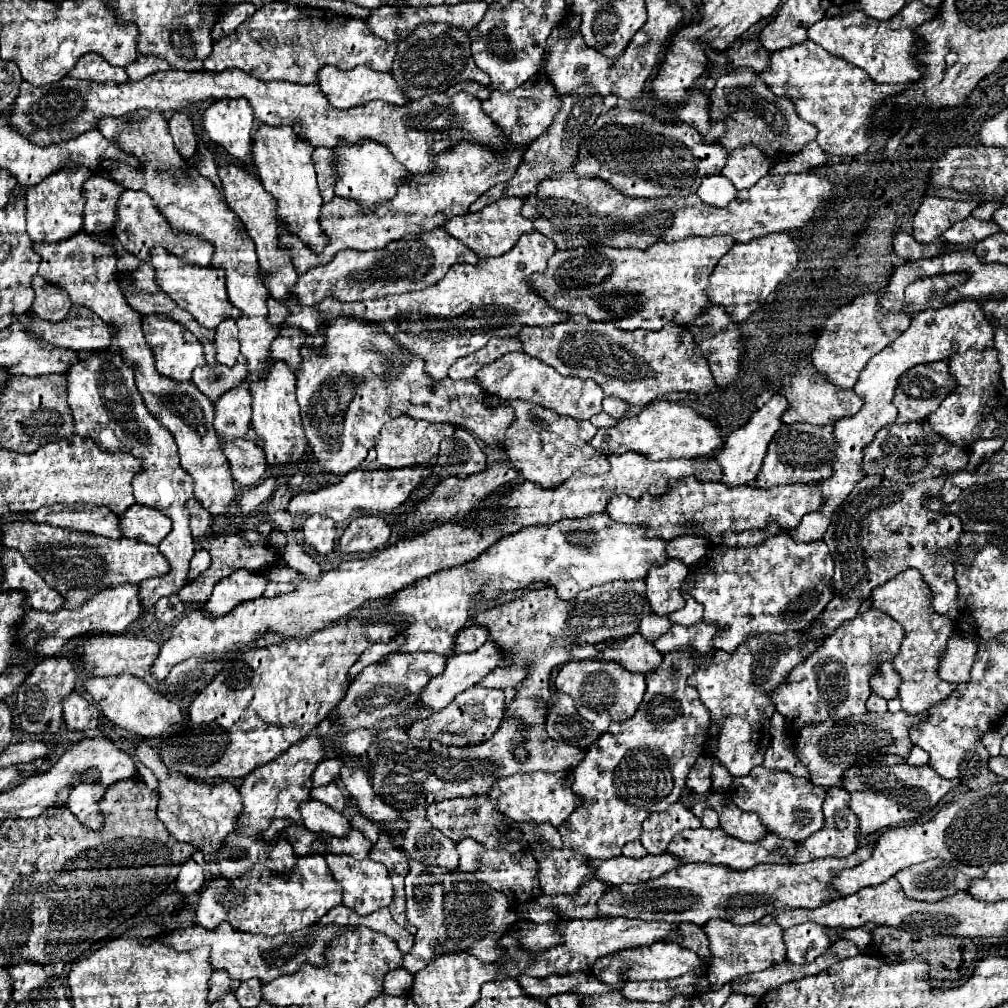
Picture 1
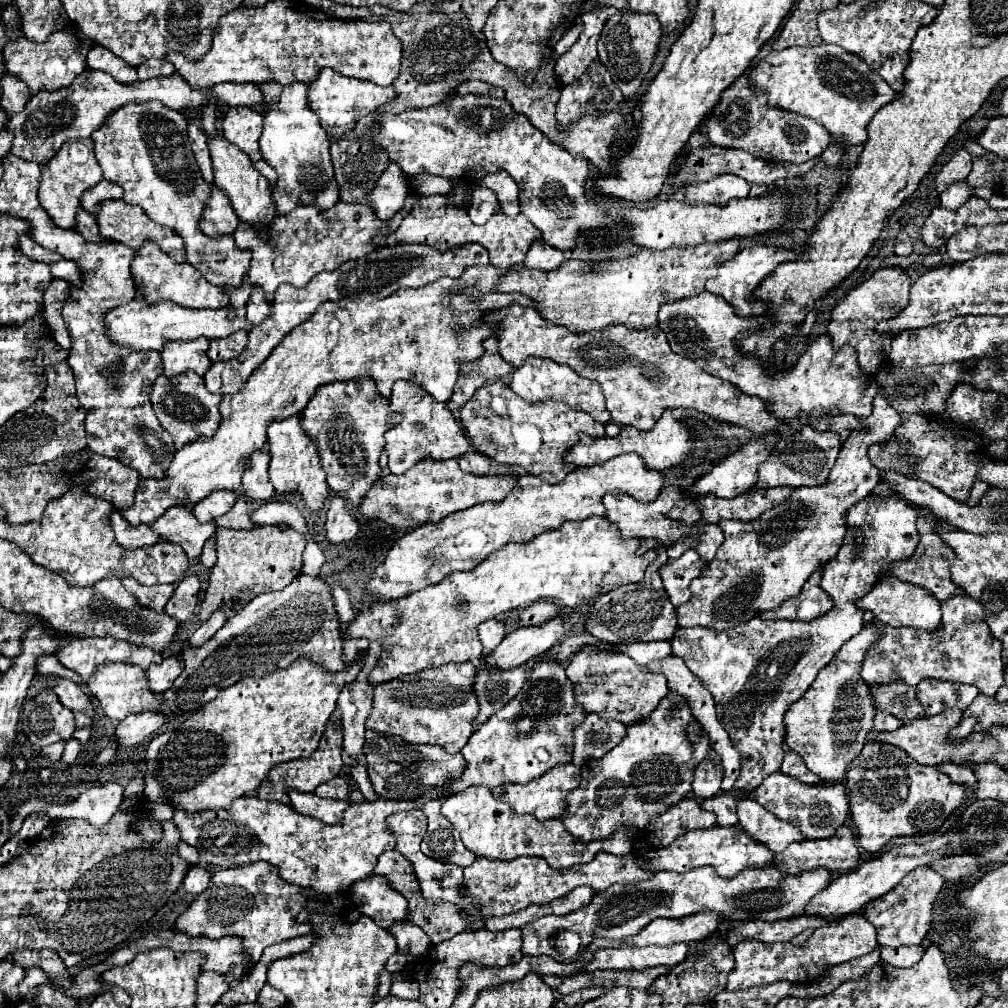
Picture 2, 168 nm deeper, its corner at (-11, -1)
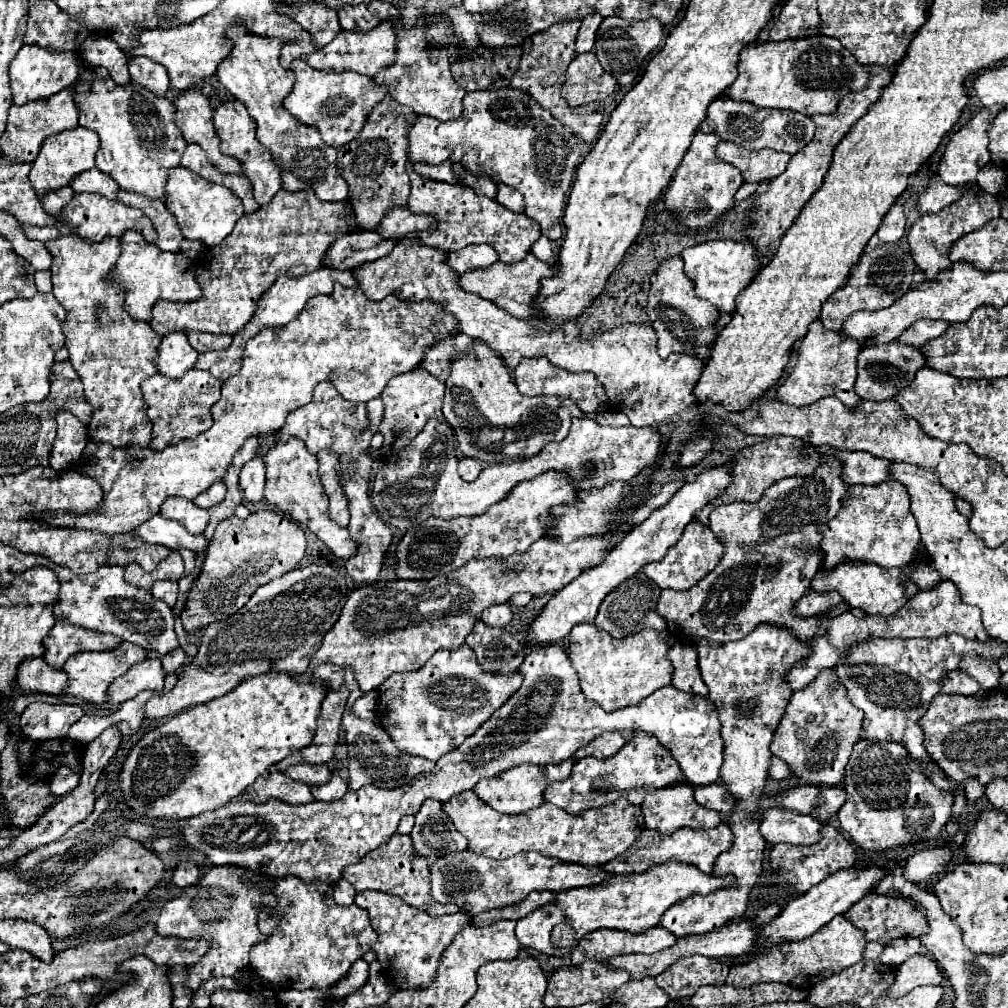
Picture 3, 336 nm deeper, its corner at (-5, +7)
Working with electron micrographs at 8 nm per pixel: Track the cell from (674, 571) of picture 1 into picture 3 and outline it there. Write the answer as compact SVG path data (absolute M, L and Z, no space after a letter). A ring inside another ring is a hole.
M692 521L682 537L678 539L678 543L674 547L668 549L668 553L664 555L664 559L660 561L654 561L654 563L648 563L644 567L644 573L660 587L660 589L676 589L676 591L684 591L684 589L690 589L694 583L698 583L706 573L710 573L722 559L722 553L724 553L724 547L720 545L720 541L716 539L716 535L712 533L710 527L698 523L698 521Z

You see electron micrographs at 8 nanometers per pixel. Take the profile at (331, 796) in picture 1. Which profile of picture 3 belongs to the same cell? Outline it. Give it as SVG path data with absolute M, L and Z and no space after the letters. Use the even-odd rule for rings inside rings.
M322 765L322 767L292 767L290 771L284 771L284 773L296 781L310 785L310 787L328 783L332 777L332 771L326 765Z

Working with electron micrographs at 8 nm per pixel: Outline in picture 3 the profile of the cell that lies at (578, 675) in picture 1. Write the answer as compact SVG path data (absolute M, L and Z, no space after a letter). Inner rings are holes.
M592 623L574 627L568 635L568 655L580 677L580 687L586 699L596 701L604 711L616 711L638 705L656 689L670 685L672 663L666 657L668 649L662 643L662 635L666 635L666 631L640 631L614 639Z

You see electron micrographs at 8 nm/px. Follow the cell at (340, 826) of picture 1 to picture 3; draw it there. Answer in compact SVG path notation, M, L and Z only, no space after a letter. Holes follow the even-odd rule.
M276 767L266 769L254 781L254 785L250 785L246 791L254 801L266 801L268 797L282 799L290 805L302 805L302 803L312 803L314 801L314 795L312 795L310 787L290 779L288 775L280 773Z

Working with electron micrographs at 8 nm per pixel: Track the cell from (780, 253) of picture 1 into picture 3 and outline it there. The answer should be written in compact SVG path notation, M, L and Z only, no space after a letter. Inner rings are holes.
M706 241L696 247L684 249L684 273L694 283L696 295L700 299L708 299L716 305L722 313L734 313L734 299L736 295L754 279L756 271L762 267L762 259L758 249L752 243L734 243L734 241Z

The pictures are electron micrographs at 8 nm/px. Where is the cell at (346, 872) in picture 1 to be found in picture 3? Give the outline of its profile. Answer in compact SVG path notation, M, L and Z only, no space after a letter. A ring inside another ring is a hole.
M382 891L356 893L356 905L370 913L372 927L378 933L378 941L372 949L376 951L378 961L386 971L390 983L394 983L398 989L430 985L434 981L442 951L448 947L454 935L458 935L458 931L462 931L462 927L470 923L470 917L462 913L430 917L422 909L414 909L406 905L402 899L386 895Z

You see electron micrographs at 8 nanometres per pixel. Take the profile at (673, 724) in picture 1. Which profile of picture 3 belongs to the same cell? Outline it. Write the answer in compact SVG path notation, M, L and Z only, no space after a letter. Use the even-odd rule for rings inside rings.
M634 731L634 737L616 755L606 759L578 759L568 779L552 783L546 789L546 801L568 811L570 815L582 815L588 809L586 803L614 803L620 797L640 805L648 793L670 787L680 779L682 769L670 751L666 751L666 747L654 735L646 731ZM582 783L588 783L588 787L582 787Z

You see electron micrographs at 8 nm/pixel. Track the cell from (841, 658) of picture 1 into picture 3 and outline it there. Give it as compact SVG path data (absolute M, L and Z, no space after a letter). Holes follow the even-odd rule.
M822 669L822 673L818 673L808 687L794 691L790 697L786 713L774 731L770 749L776 757L790 765L794 777L798 777L800 783L838 785L852 755L852 747L860 739L862 721L864 711L852 705L846 687L836 675L836 669Z

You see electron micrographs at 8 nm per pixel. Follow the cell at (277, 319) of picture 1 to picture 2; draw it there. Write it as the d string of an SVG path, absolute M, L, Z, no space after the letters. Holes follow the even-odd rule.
M394 245L394 247L382 247L378 251L372 251L370 259L352 259L340 265L332 273L318 273L306 287L294 287L294 285L280 285L274 293L272 301L272 315L264 319L264 323L258 323L250 333L248 333L248 345L244 351L228 361L228 363L212 363L212 367L206 371L204 381L208 391L212 393L236 393L244 385L244 381L252 375L260 363L270 355L270 351L288 335L294 327L304 323L306 319L312 317L316 307L324 301L346 301L346 299L384 299L398 289L404 287L424 287L440 277L454 277L458 279L466 267L472 265L490 265L488 251L484 251L482 245L462 245L454 247L446 253L440 253L438 249L430 245Z

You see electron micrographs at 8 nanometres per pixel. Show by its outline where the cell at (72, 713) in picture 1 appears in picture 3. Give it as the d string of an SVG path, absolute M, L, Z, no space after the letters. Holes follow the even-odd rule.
M42 657L26 659L22 667L18 667L18 685L26 693L48 693L48 695L62 695L68 687L68 675L60 669L52 669L46 665Z

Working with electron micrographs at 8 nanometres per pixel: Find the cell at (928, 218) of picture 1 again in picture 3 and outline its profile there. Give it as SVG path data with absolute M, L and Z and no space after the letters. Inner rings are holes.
M1000 107L982 109L968 121L966 127L954 133L938 169L944 183L964 187L976 181L980 167L990 161L986 131L998 111Z

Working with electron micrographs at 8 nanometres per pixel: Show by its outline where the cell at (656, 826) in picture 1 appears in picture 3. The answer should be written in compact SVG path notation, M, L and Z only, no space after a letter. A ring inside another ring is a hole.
M676 783L672 787L666 787L662 791L654 791L650 795L646 795L642 807L642 815L644 815L644 825L648 829L660 831L660 833L674 833L678 827L692 827L692 829L712 829L718 823L722 823L722 817L716 811L704 809L702 805L698 805L694 801L694 787L688 783Z

